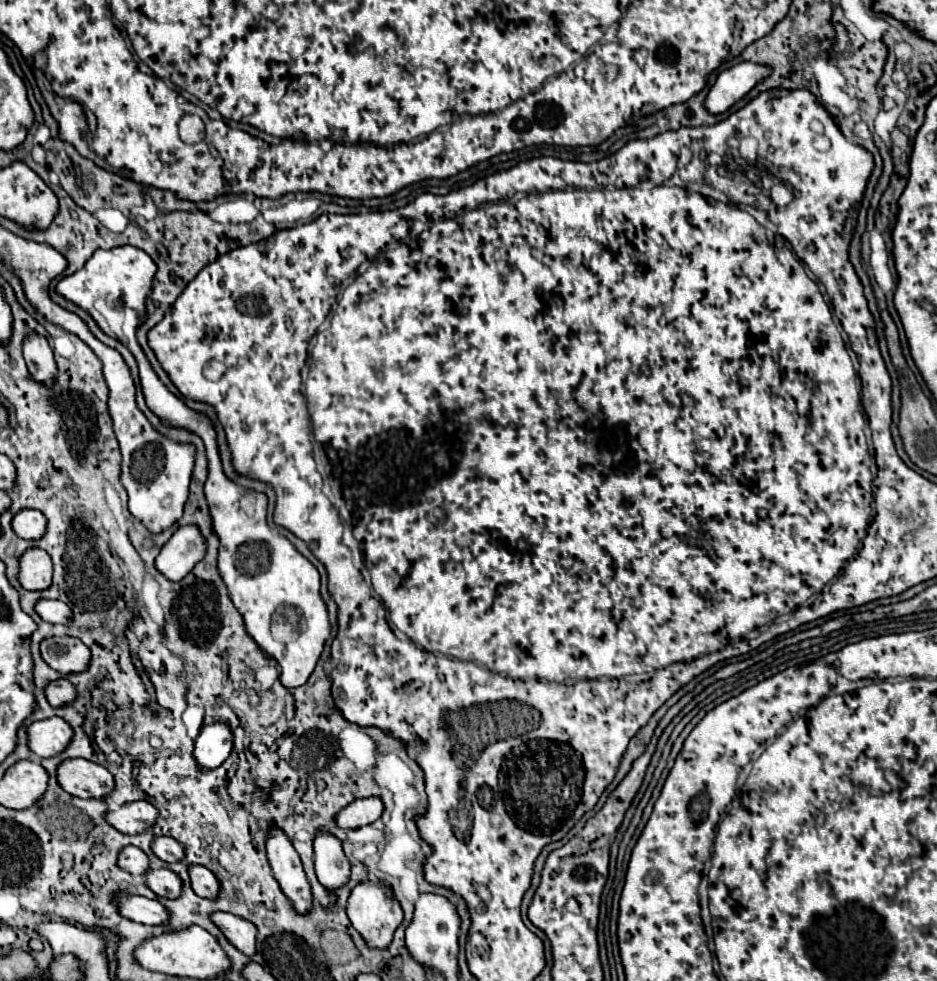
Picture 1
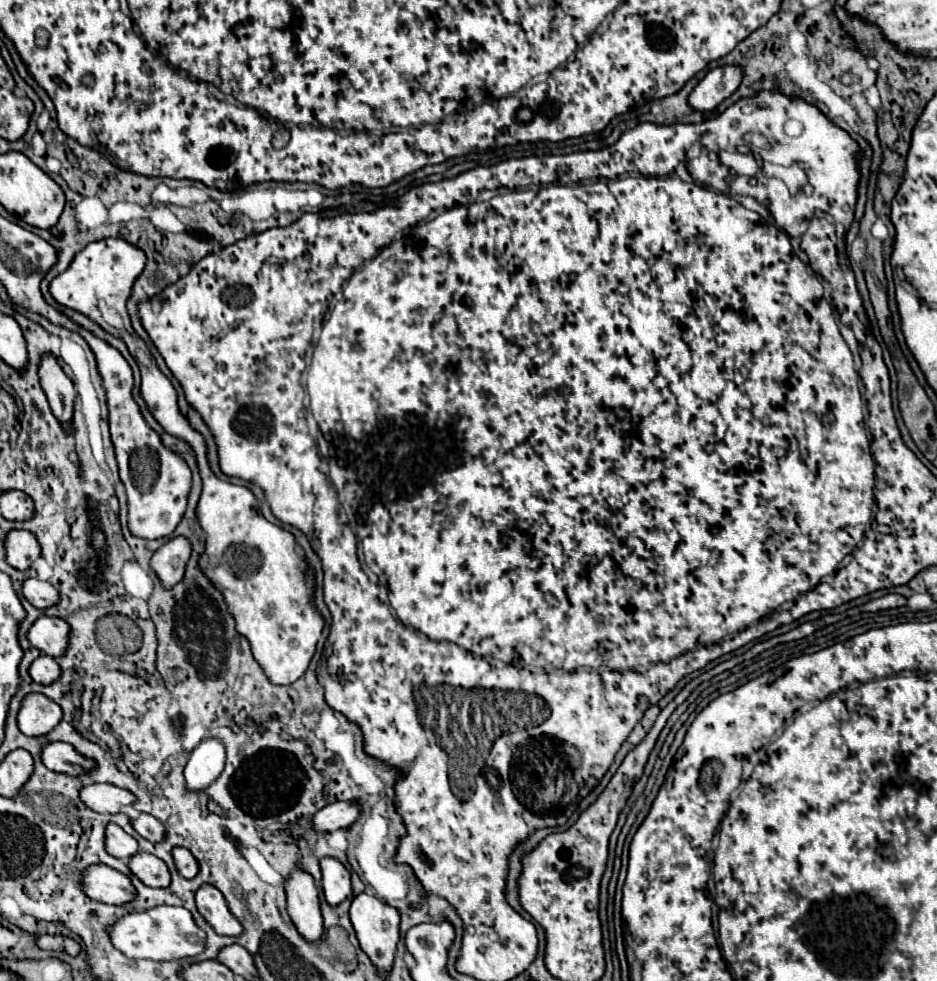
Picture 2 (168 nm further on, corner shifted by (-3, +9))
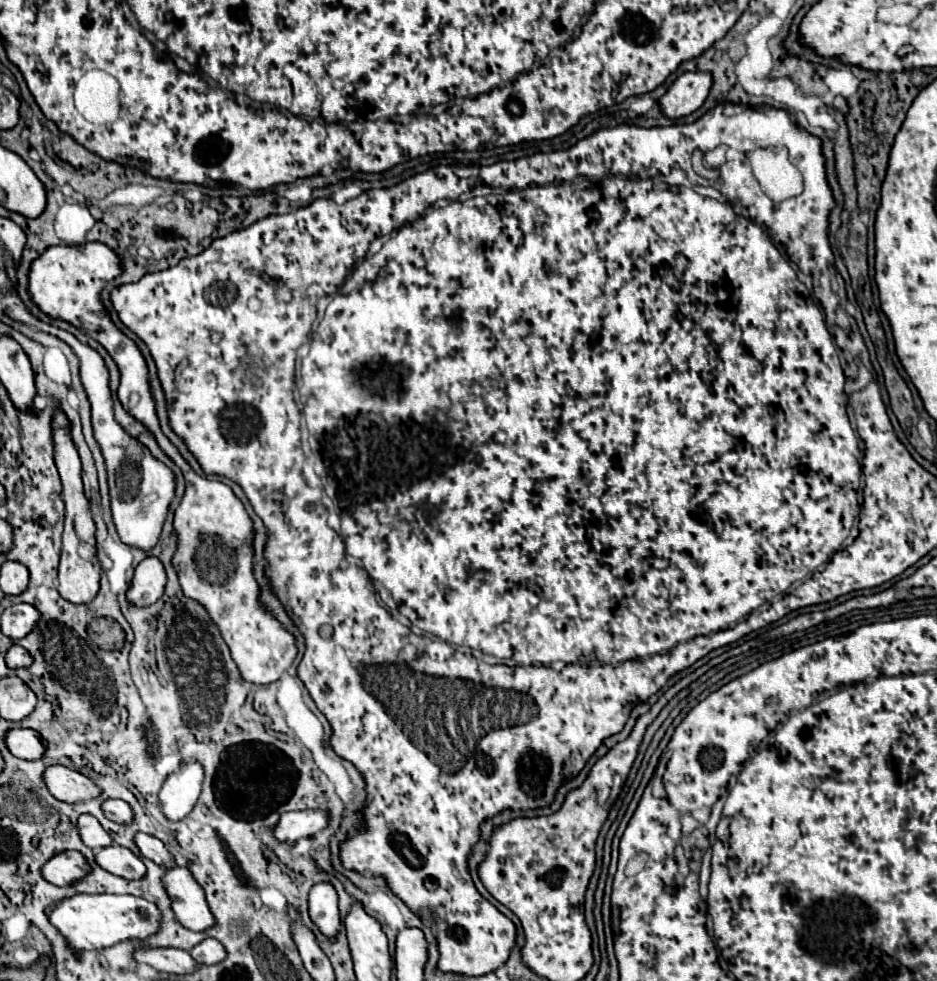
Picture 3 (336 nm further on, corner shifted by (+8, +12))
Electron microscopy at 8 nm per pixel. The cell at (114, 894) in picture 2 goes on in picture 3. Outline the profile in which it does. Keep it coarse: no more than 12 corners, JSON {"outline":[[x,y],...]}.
{"outline":[[80,852],[48,860],[42,874],[56,886],[70,886],[92,870]]}

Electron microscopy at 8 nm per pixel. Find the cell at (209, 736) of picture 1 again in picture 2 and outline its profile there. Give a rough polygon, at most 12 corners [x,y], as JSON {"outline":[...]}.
{"outline":[[205,739],[189,755],[185,787],[207,789],[223,771],[225,747]]}

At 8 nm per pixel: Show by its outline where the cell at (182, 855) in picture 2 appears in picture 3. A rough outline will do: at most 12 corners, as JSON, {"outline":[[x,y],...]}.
{"outline":[[136,834],[144,858],[166,870],[176,862],[158,838]]}

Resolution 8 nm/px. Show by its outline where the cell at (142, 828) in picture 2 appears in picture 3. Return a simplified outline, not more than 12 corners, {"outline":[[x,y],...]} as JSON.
{"outline":[[124,800],[102,804],[106,818],[118,824],[130,822],[134,812]]}

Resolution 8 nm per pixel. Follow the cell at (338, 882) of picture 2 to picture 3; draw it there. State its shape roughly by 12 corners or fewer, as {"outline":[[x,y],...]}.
{"outline":[[330,882],[310,890],[310,918],[334,938],[340,926],[338,894]]}

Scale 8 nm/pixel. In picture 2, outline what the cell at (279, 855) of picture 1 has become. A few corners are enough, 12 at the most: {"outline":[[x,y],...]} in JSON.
{"outline":[[313,877],[287,879],[287,913],[305,941],[321,943],[323,917]]}

